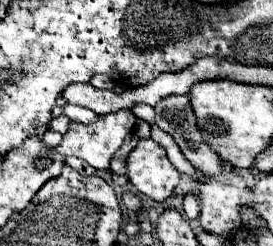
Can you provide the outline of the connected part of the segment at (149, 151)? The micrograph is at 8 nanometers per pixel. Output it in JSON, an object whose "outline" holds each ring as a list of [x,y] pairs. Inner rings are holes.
{"outline":[[[142,138],[128,156],[128,180],[144,196],[164,202],[180,182],[180,172],[168,160],[166,150],[152,138]]]}

